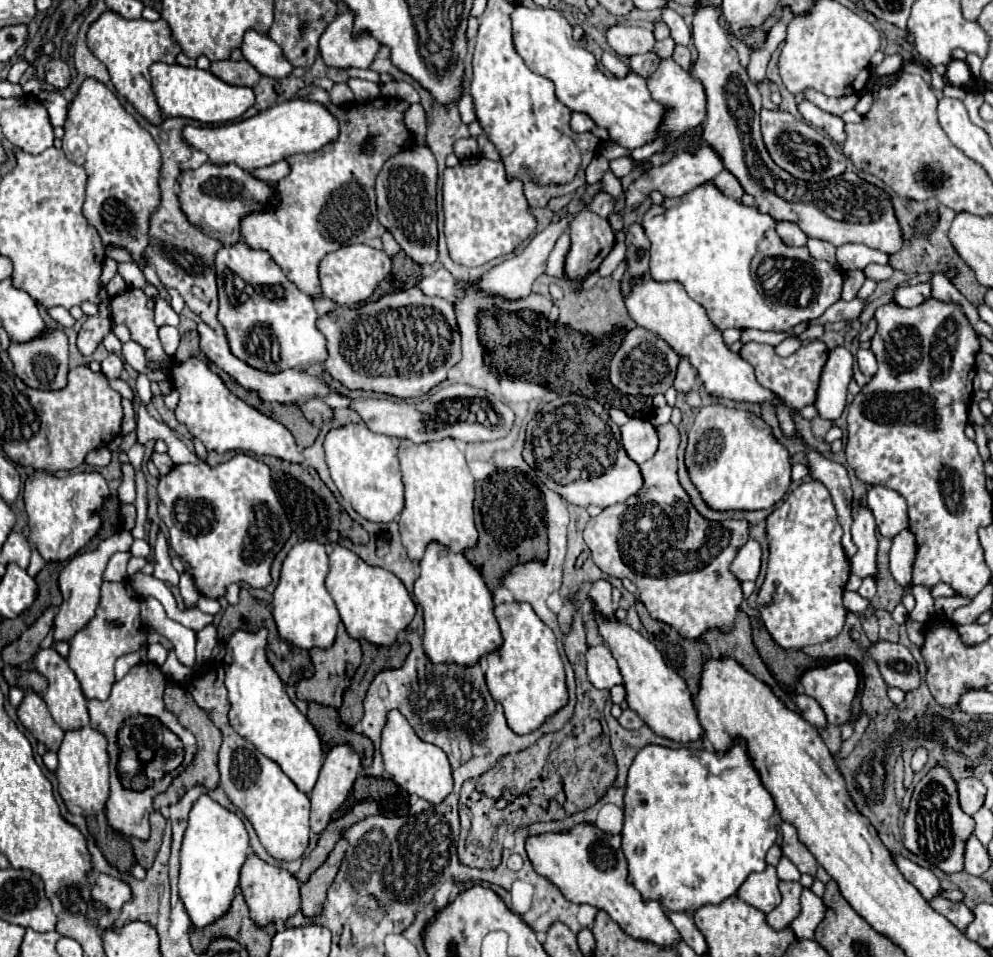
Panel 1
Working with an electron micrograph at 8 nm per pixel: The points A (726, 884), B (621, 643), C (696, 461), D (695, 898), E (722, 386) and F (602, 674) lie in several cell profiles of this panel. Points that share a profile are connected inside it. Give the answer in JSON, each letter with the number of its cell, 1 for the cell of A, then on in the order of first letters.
{"A":1,"B":2,"C":3,"D":1,"E":4,"F":5}

